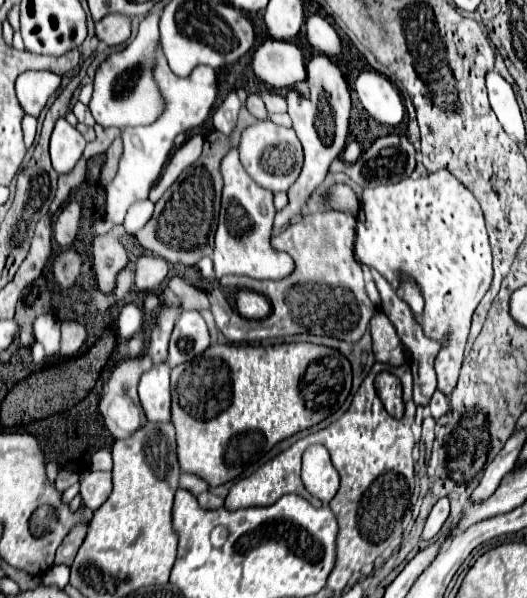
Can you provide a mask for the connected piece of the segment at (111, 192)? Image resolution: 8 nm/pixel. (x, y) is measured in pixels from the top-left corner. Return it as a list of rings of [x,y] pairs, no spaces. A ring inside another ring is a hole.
[[[157,44],[153,70],[155,70],[153,80],[157,82],[157,88],[161,90],[161,96],[165,100],[165,108],[163,108],[163,114],[153,124],[121,130],[123,154],[119,160],[117,176],[109,184],[107,198],[105,198],[105,218],[111,220],[113,224],[123,224],[127,208],[133,202],[149,196],[151,186],[157,182],[157,178],[159,178],[159,174],[169,158],[169,152],[173,148],[173,138],[179,132],[191,132],[193,128],[201,126],[217,98],[217,78],[213,68],[197,66],[187,78],[179,78],[171,72],[165,56],[163,56],[161,44]]]

